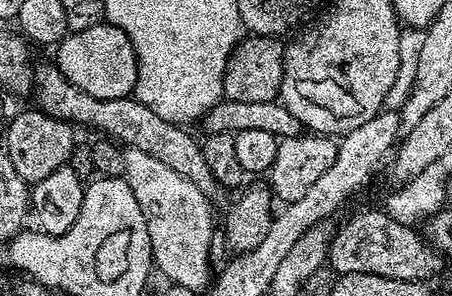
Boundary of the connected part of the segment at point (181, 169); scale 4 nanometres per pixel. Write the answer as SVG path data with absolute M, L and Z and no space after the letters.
M56 64L41 67L38 65L33 72L33 85L35 87L35 94L37 92L36 105L47 116L58 118L77 128L80 128L80 126L90 126L93 130L101 130L97 132L104 132L122 147L134 146L139 148L139 152L147 152L147 156L155 156L155 160L163 160L163 164L167 164L172 170L179 172L179 176L191 180L191 184L198 186L207 196L213 196L213 193L219 190L218 182L211 176L211 168L207 168L207 160L203 160L201 142L198 139L193 139L185 131L188 129L184 125L163 120L163 116L157 115L156 112L151 112L151 108L147 108L147 104L143 104L139 99L130 96L128 98L120 98L119 100L99 100L95 96L83 92L83 88L71 84L71 80L67 80L67 76L63 76L63 72Z

